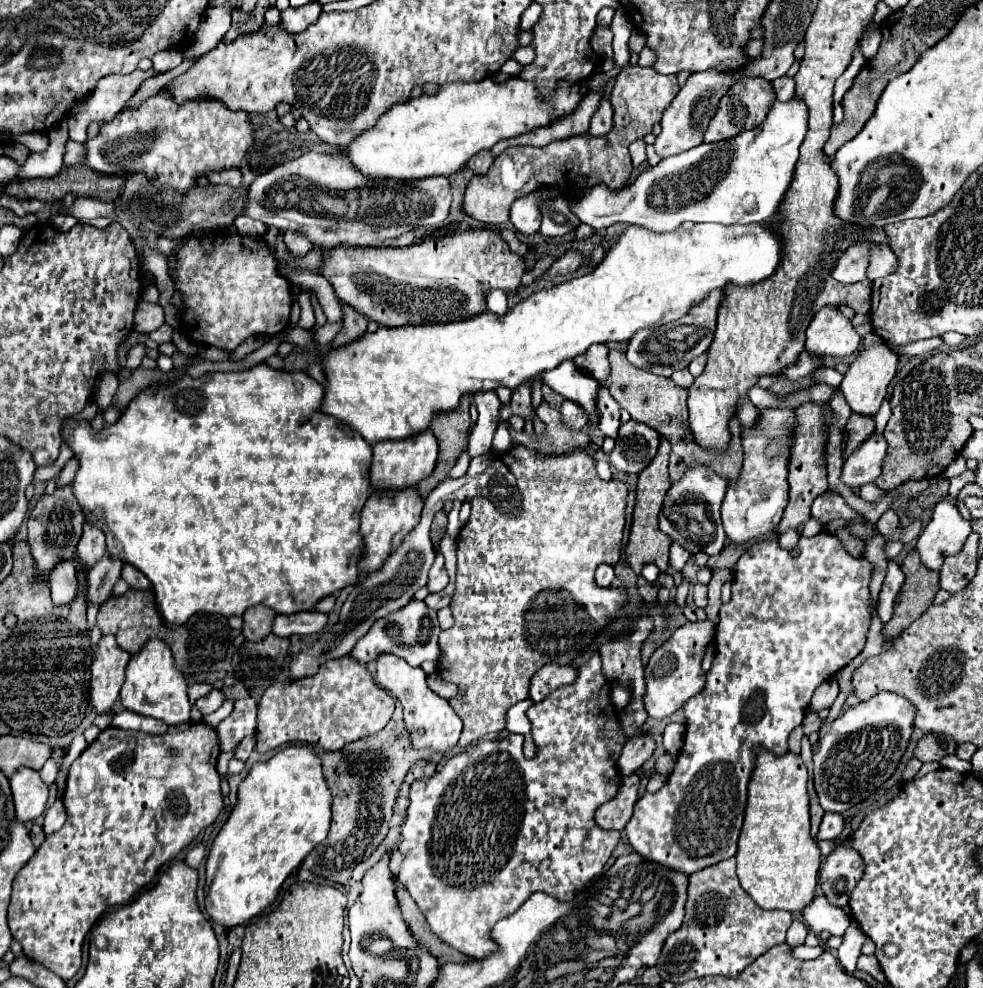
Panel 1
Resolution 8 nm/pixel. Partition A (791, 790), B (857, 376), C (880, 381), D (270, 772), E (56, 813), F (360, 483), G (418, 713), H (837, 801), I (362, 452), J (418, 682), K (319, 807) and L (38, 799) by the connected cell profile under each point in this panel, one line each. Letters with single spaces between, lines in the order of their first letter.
A
B C
D K
E
F I
G J
H
L

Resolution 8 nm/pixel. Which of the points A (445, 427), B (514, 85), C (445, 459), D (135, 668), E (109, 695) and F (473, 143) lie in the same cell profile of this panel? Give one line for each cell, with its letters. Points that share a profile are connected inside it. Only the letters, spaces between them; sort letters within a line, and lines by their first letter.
A C
B F
D
E

